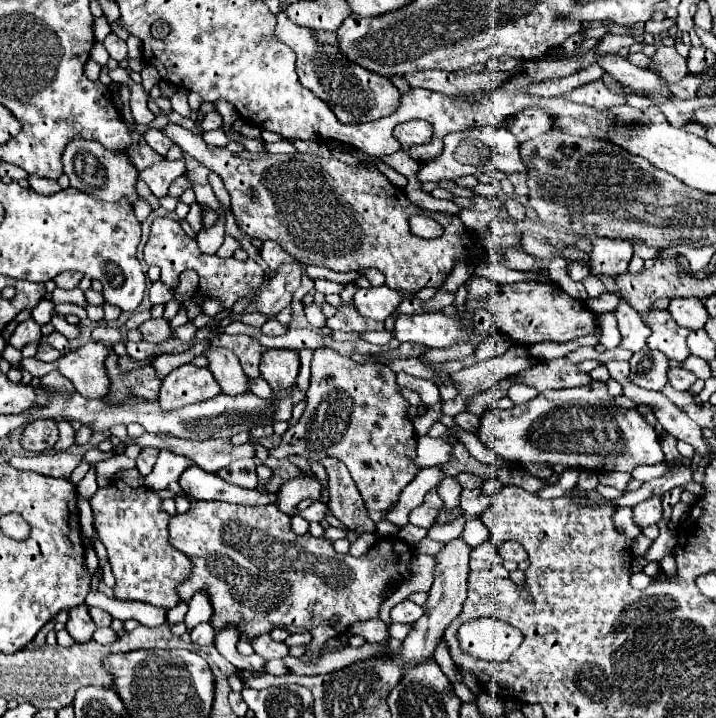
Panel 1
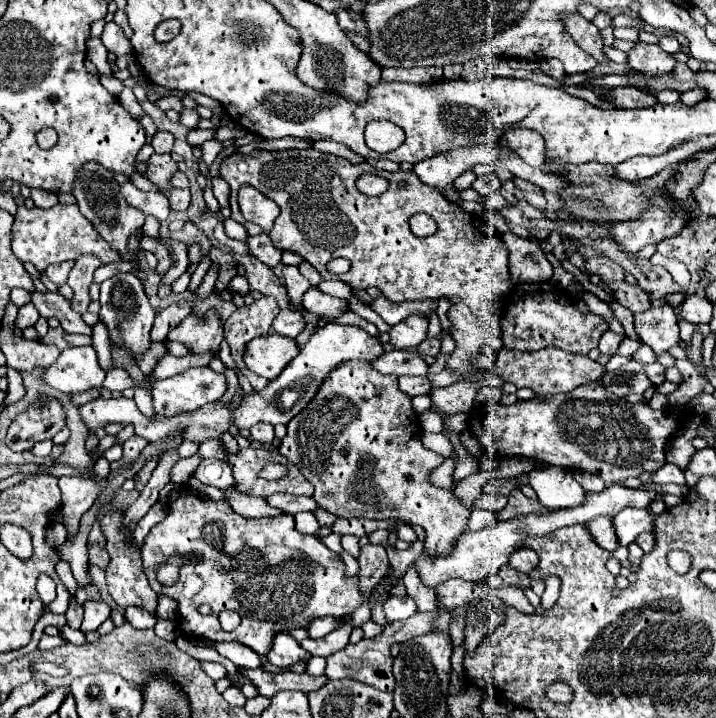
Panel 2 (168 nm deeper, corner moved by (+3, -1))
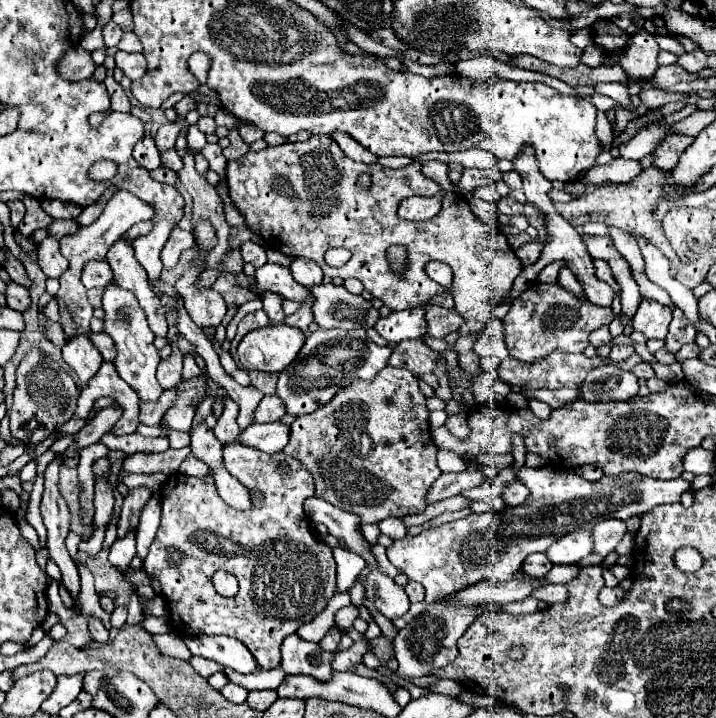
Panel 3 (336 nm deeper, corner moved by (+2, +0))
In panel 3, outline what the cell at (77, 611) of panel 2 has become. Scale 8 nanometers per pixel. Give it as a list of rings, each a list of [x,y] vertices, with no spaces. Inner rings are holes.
[[[56,455],[44,471],[44,495],[42,495],[40,511],[44,517],[44,525],[48,529],[48,541],[46,541],[48,557],[50,557],[50,561],[54,561],[60,567],[62,583],[68,587],[68,591],[76,599],[80,593],[80,575],[64,545],[64,539],[70,529],[70,513],[68,513],[66,501],[58,489],[60,465],[62,465],[62,459],[60,459],[60,455]]]

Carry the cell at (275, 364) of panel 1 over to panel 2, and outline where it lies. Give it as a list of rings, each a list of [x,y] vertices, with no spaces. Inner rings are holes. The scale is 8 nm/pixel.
[[[269,334],[265,338],[255,338],[251,340],[251,344],[247,344],[245,364],[251,372],[267,380],[275,380],[297,354],[299,348],[295,340]]]

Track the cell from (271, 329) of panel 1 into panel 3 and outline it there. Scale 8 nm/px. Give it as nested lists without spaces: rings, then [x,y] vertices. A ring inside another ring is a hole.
[[[310,293],[308,299],[304,299],[304,301],[300,303],[300,309],[298,309],[294,315],[288,315],[288,317],[284,319],[284,323],[286,323],[286,325],[292,325],[292,327],[298,327],[298,329],[302,329],[302,331],[306,331],[308,325],[314,321],[312,305],[314,305],[314,295]]]

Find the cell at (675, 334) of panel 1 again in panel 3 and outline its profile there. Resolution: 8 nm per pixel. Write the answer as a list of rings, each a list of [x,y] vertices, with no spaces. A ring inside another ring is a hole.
[[[642,299],[640,307],[632,319],[634,331],[644,333],[648,339],[664,339],[668,335],[668,325],[672,321],[672,311],[652,299]]]

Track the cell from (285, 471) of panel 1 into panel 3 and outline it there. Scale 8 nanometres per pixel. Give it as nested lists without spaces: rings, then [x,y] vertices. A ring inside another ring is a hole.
[[[236,443],[236,445],[224,445],[224,447],[222,447],[222,459],[224,459],[226,471],[228,471],[232,477],[236,475],[236,477],[240,479],[240,483],[242,483],[249,492],[260,491],[260,493],[264,495],[263,499],[253,498],[252,507],[249,510],[235,510],[234,507],[222,503],[222,499],[218,497],[212,471],[210,471],[206,477],[190,477],[190,475],[184,475],[184,473],[174,473],[174,475],[170,475],[168,481],[164,483],[164,487],[162,487],[162,521],[160,521],[158,533],[156,533],[152,545],[150,545],[150,553],[148,553],[146,561],[144,561],[144,569],[146,569],[146,573],[148,573],[150,577],[156,577],[156,579],[160,581],[160,585],[162,585],[162,593],[164,593],[164,597],[168,599],[168,605],[170,605],[170,619],[172,619],[174,631],[178,629],[178,633],[180,633],[180,635],[186,635],[186,637],[188,637],[188,635],[228,635],[228,637],[234,637],[234,639],[242,641],[242,643],[248,647],[248,651],[252,653],[252,657],[256,659],[256,663],[258,663],[260,669],[274,669],[274,667],[280,665],[280,645],[282,645],[282,641],[284,641],[288,635],[292,635],[306,619],[310,619],[312,615],[324,611],[324,607],[326,607],[326,603],[328,603],[328,599],[332,597],[334,587],[336,587],[336,567],[334,567],[332,549],[330,549],[326,543],[322,543],[322,539],[318,539],[318,535],[316,535],[314,529],[310,527],[310,521],[308,521],[308,517],[306,517],[306,513],[304,513],[304,501],[306,501],[308,497],[314,495],[314,481],[312,481],[312,475],[306,471],[306,467],[304,467],[304,465],[300,465],[300,467],[294,465],[288,473],[280,473],[280,471],[278,471],[278,465],[280,465],[280,463],[294,463],[296,459],[292,459],[292,457],[288,457],[288,455],[284,455],[284,453],[266,455],[266,453],[258,453],[258,451],[246,451],[246,453],[234,457],[234,447],[244,447],[244,445]],[[168,549],[176,549],[176,551],[182,555],[182,561],[176,563],[176,565],[170,565],[168,559],[166,559],[168,553],[170,553]],[[220,569],[232,573],[232,575],[238,579],[240,589],[238,589],[238,593],[236,593],[234,597],[230,597],[230,599],[222,597],[222,595],[214,589],[214,585],[208,583],[208,581],[212,579],[212,575],[214,575],[216,571],[220,571]]]

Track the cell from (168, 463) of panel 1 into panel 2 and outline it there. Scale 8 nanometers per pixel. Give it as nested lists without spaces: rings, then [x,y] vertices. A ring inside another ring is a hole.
[[[207,440],[207,442],[203,442],[199,446],[201,460],[205,460],[205,458],[217,458],[217,460],[221,460],[223,450],[219,450],[219,448],[223,448],[223,442],[221,440]]]

